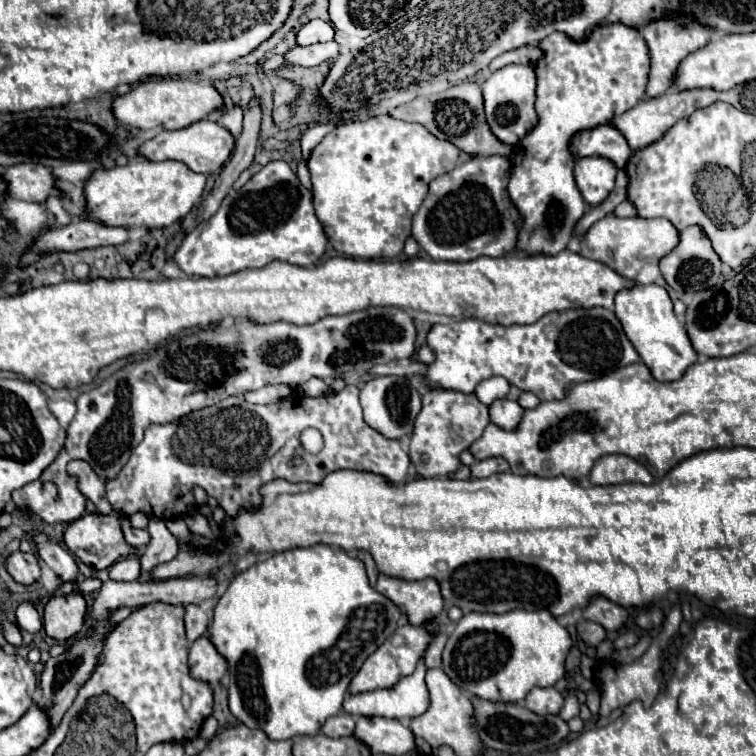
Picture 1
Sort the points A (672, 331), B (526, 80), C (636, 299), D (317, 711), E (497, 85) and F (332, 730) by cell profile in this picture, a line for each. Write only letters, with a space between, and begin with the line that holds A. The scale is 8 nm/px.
A C
B E
D
F

